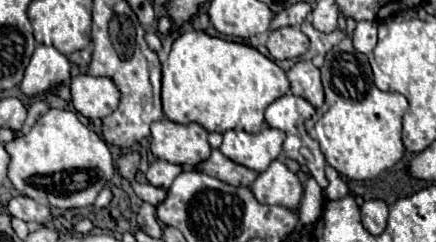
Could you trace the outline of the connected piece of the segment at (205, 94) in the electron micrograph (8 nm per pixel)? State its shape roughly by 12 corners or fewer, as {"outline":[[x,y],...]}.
{"outline":[[188,30],[162,64],[164,116],[260,132],[290,90],[250,46]]}

